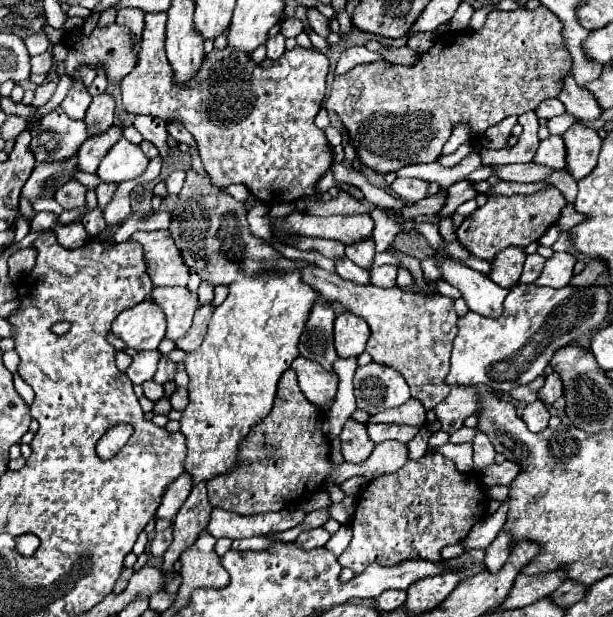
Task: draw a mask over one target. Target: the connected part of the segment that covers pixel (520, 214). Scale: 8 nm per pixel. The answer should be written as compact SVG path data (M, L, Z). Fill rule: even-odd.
M544 189L536 195L490 195L488 203L480 209L476 209L470 217L462 221L462 225L456 229L458 241L476 257L494 261L500 251L504 251L510 245L526 247L534 241L538 241L550 225L554 225L560 217L562 207L566 205L564 195L556 189Z

